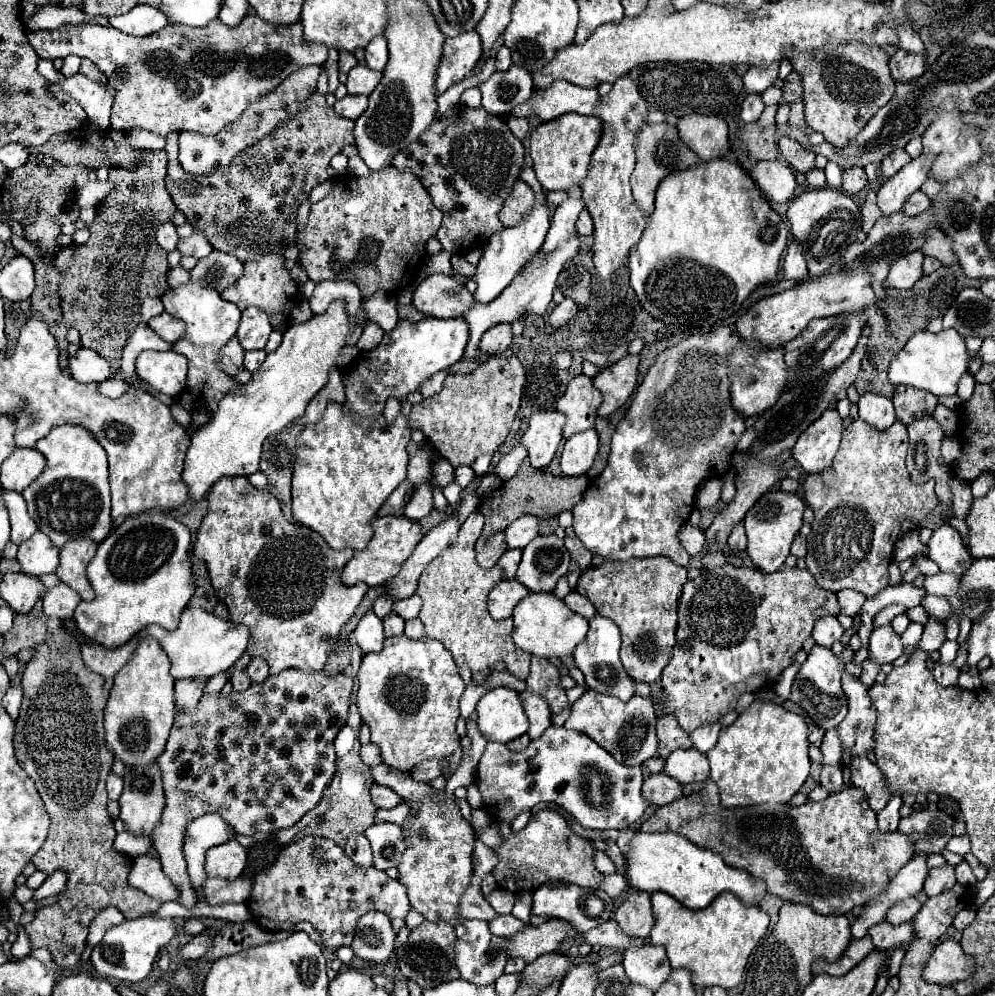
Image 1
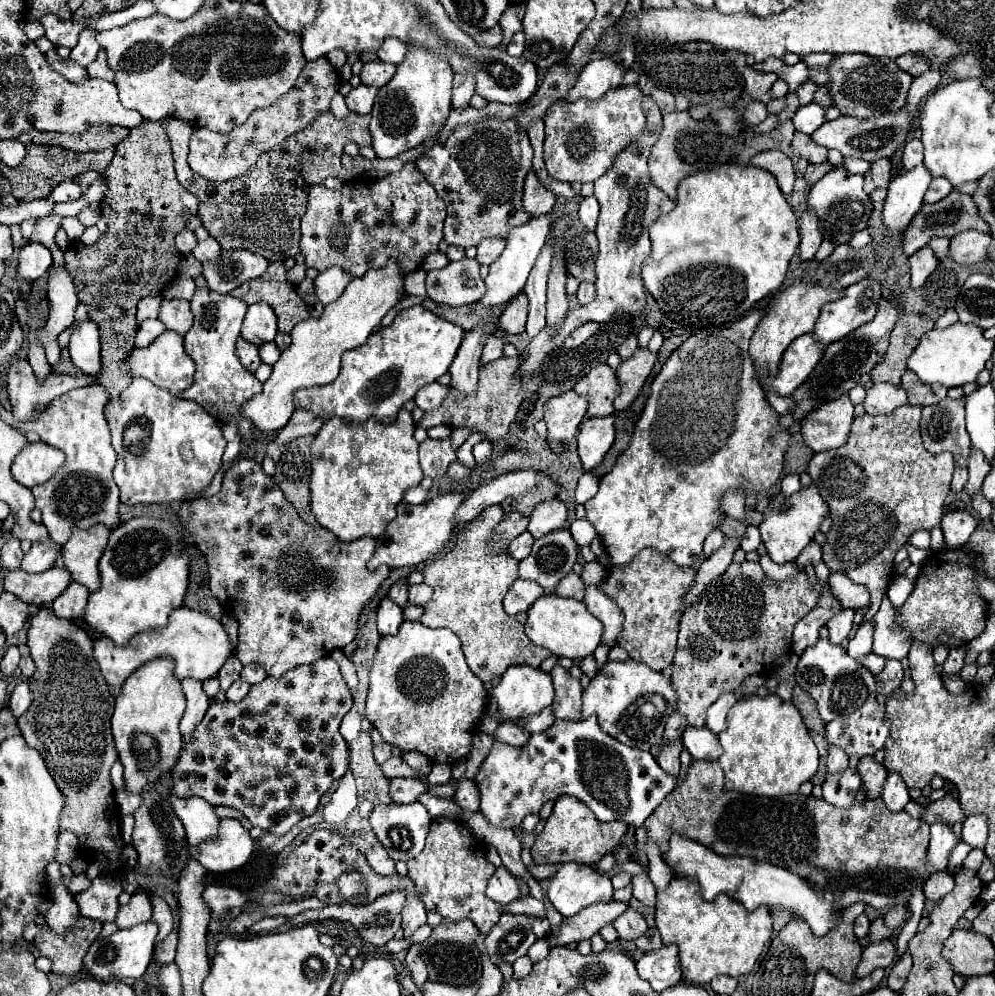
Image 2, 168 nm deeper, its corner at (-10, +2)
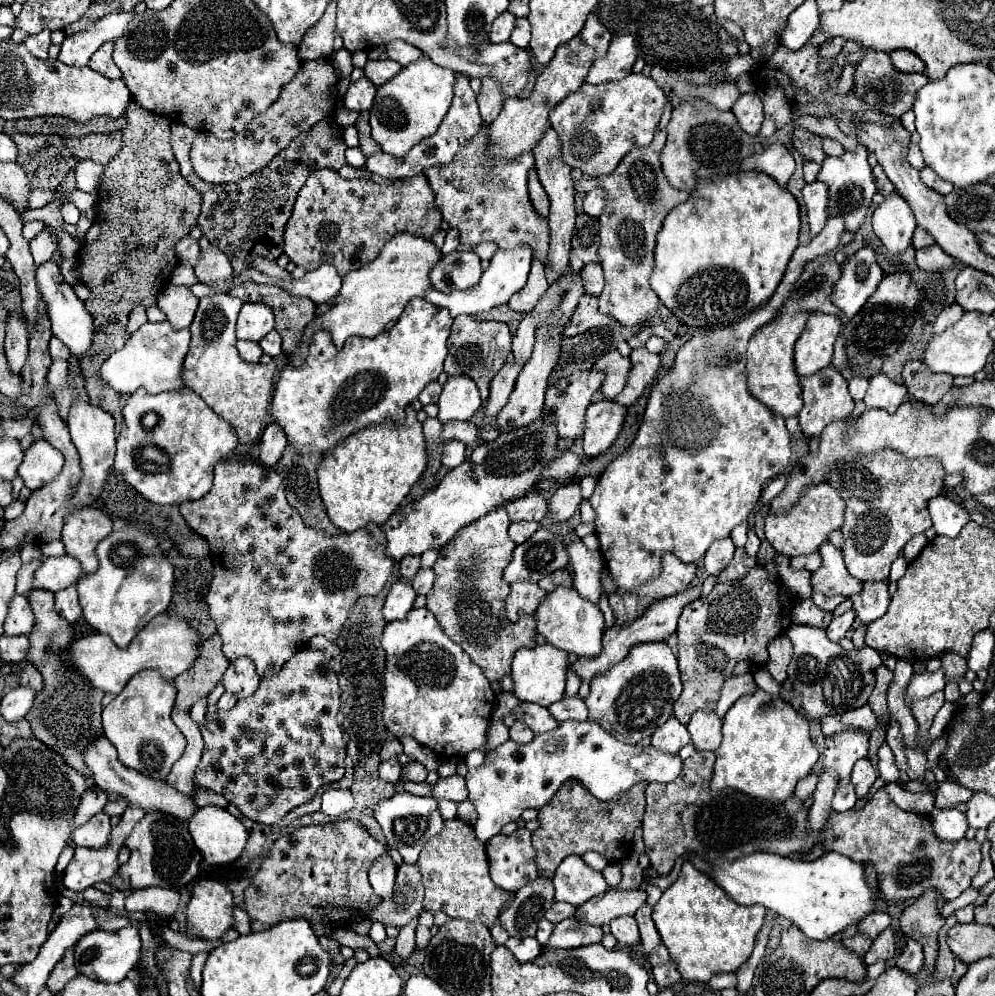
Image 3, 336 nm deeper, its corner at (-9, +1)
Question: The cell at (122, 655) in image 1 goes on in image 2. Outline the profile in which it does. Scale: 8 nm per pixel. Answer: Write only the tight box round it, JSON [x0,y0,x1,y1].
[94,607,232,685]

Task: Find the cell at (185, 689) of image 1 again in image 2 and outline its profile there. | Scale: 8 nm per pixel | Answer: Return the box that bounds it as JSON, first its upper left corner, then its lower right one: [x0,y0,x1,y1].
[180,679,210,741]

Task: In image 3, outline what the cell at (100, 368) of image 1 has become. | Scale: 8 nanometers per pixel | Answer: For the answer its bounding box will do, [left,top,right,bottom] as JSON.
[37,262,93,358]

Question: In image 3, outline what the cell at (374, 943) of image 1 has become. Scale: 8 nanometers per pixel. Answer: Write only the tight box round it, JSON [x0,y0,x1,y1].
[369,864,423,928]

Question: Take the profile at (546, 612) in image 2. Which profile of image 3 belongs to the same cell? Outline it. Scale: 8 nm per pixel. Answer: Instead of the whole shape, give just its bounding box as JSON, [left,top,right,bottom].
[535,588,603,656]

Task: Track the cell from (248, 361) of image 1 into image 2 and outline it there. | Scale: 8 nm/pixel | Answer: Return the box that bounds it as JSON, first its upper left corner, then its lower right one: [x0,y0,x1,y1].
[260,343,280,365]

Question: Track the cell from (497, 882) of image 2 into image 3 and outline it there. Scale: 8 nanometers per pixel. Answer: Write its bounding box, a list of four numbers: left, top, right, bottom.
[487,828,539,892]

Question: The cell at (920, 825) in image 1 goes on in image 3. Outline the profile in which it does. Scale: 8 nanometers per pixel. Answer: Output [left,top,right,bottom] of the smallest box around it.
[935,780,973,810]

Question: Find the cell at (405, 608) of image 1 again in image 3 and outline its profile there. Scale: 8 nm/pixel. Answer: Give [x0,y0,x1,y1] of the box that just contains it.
[411,568,435,596]

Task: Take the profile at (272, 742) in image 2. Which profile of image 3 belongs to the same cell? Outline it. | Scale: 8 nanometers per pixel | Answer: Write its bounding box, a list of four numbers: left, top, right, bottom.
[193,650,347,826]

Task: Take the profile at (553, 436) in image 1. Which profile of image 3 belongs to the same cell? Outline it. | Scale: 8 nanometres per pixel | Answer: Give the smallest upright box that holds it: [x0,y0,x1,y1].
[543,372,603,438]

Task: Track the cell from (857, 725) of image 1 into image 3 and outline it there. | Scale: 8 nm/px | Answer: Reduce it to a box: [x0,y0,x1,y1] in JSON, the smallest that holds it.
[823,730,869,778]

